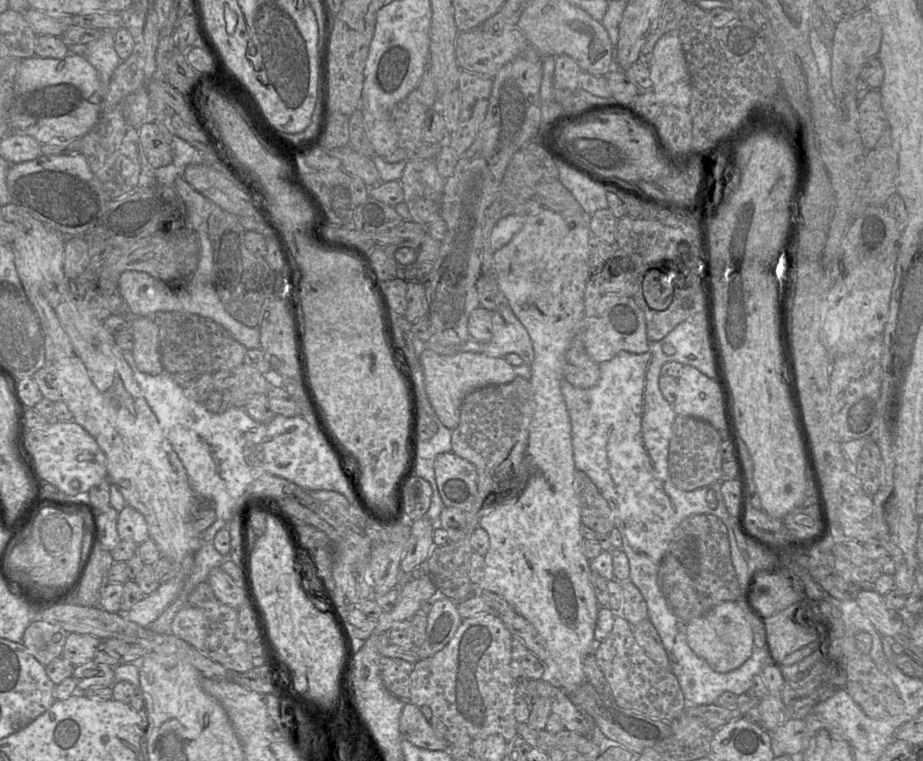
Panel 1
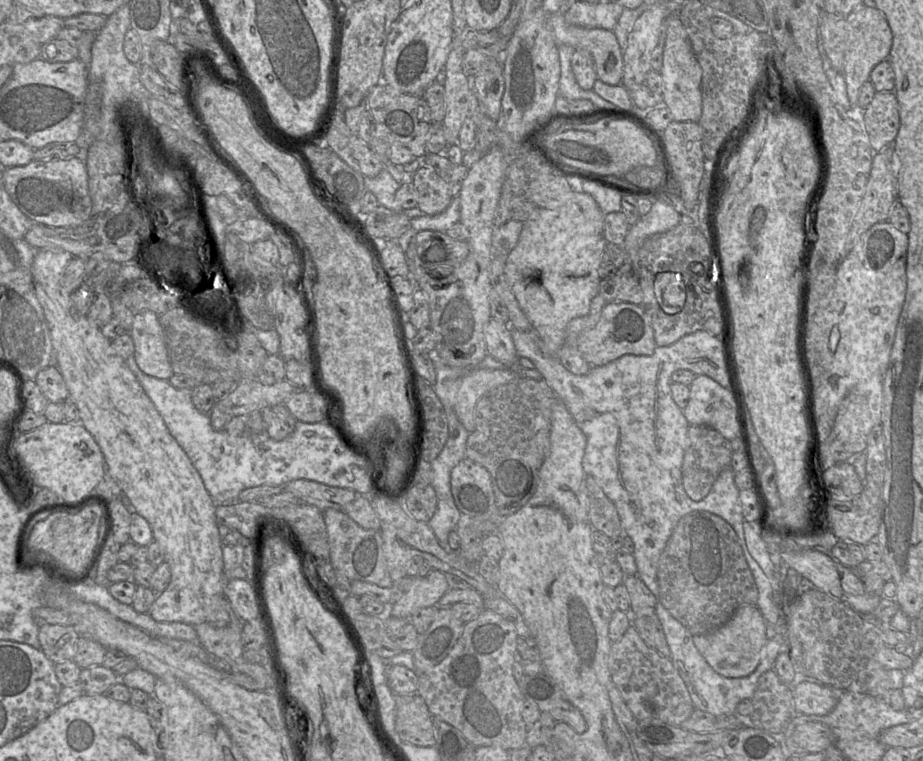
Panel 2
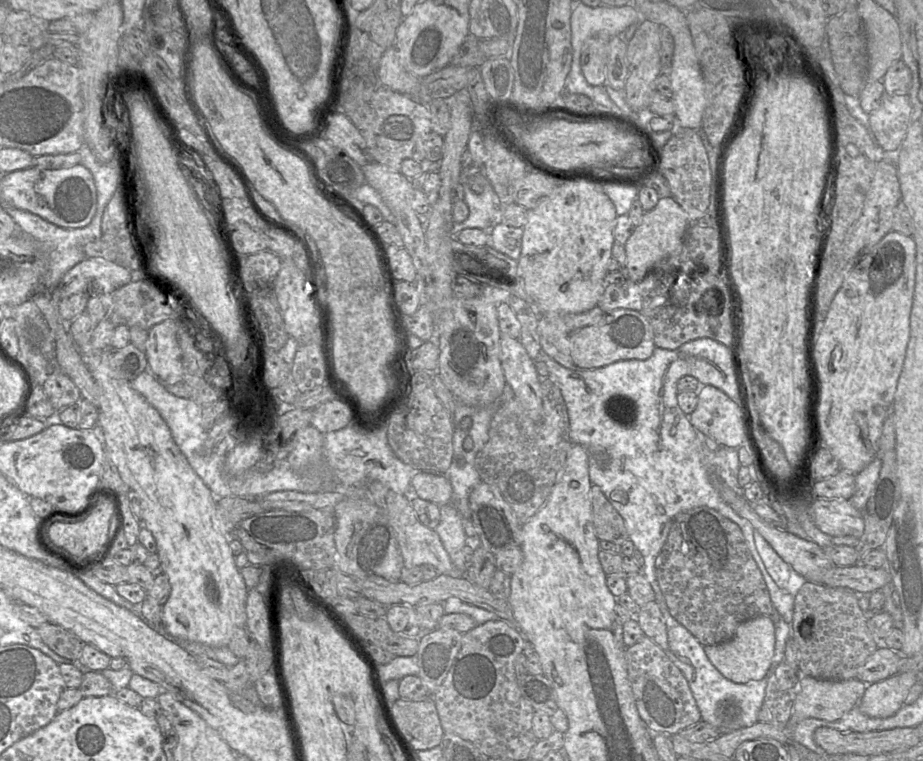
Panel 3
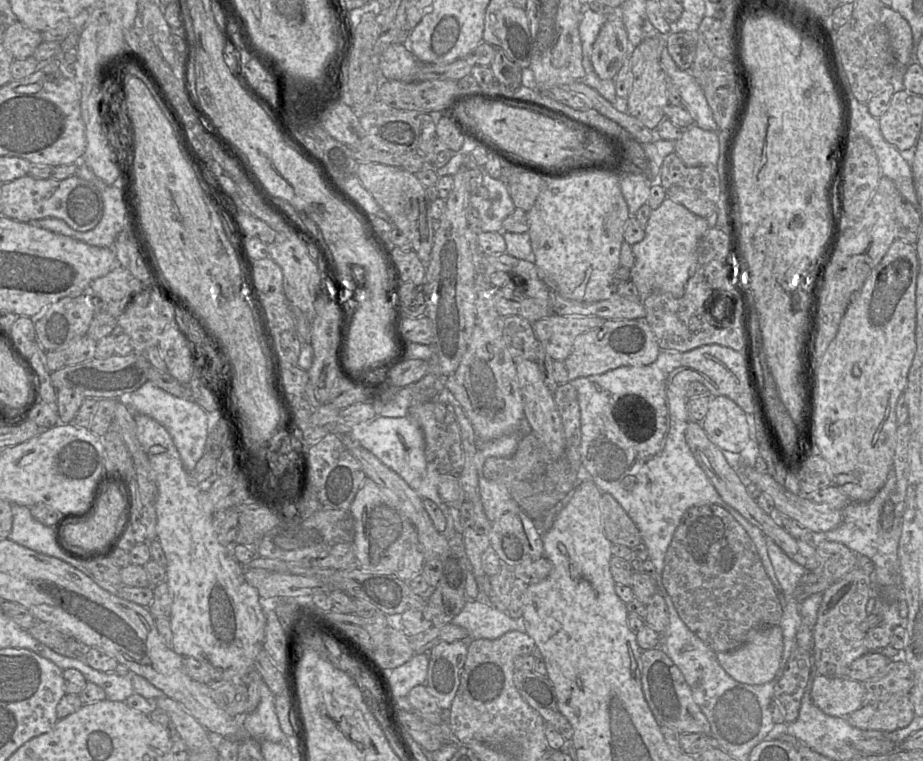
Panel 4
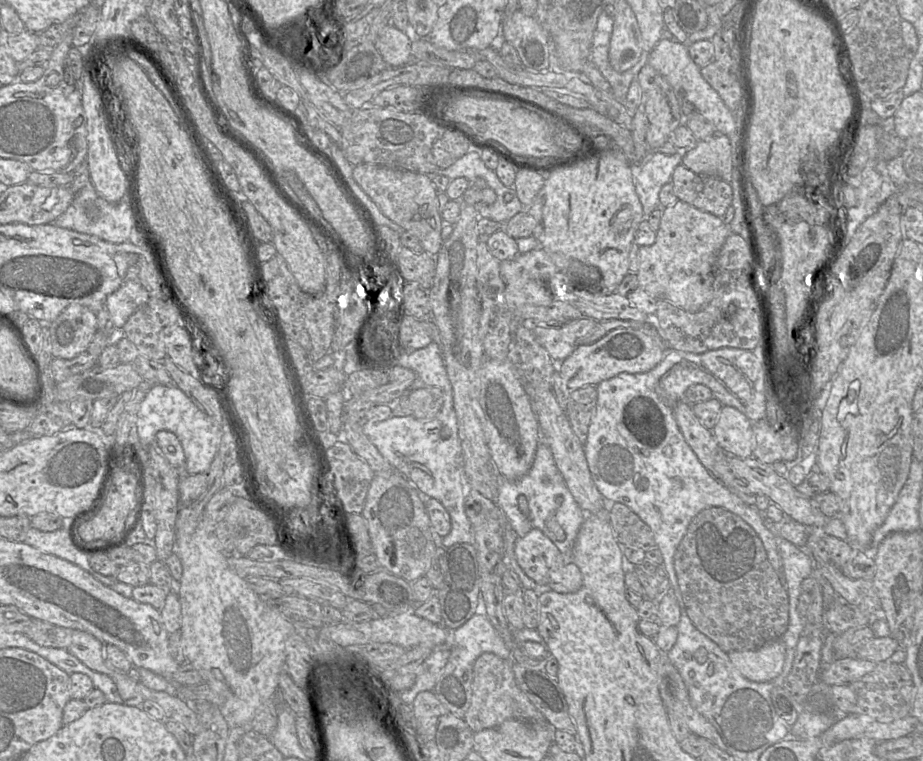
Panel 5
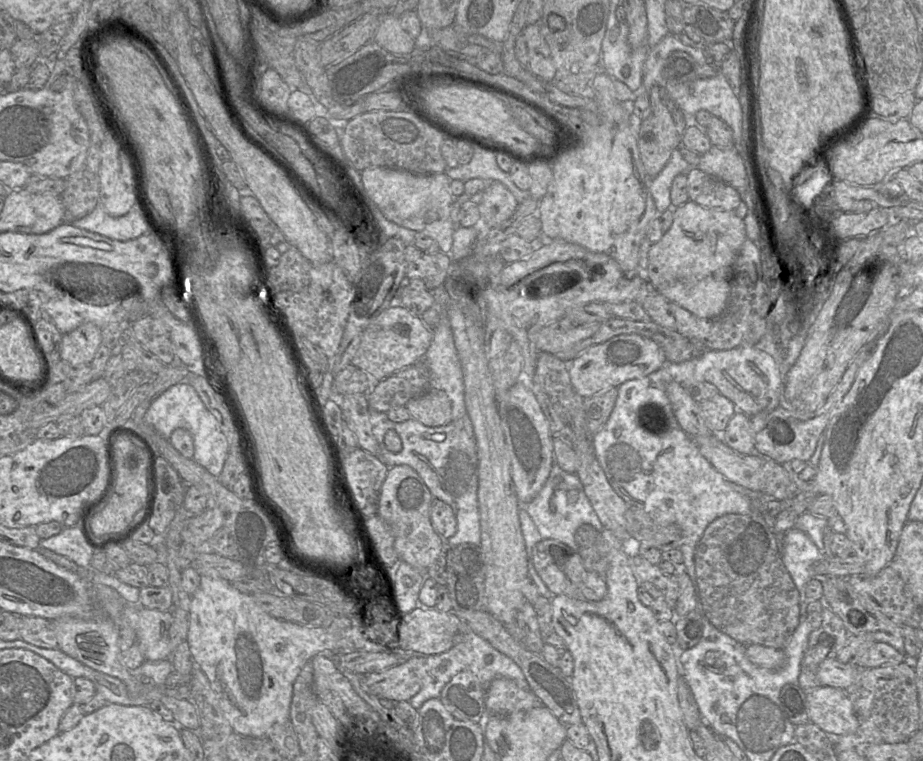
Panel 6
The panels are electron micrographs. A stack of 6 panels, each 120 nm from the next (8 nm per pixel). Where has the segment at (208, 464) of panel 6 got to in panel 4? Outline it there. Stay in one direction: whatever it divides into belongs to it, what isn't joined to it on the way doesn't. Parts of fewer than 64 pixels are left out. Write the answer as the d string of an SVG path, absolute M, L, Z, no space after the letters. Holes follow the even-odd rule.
M149 380L140 388L126 396L125 400L117 401L124 401L135 414L148 416L161 424L172 437L185 470L189 473L195 468L197 462L205 452L205 445L208 437L207 413L200 406L193 400L184 400L165 392Z

